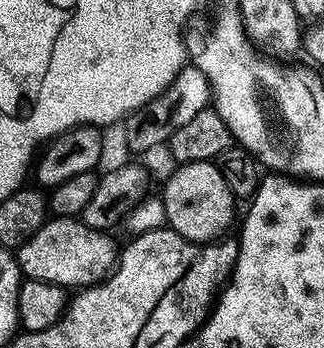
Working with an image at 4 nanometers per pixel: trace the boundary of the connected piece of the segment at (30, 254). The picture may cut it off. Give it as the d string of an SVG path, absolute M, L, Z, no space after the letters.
M50 218L23 246L16 248L17 266L25 279L47 281L56 287L84 289L104 280L115 266L115 247L96 227L89 227L80 218Z

